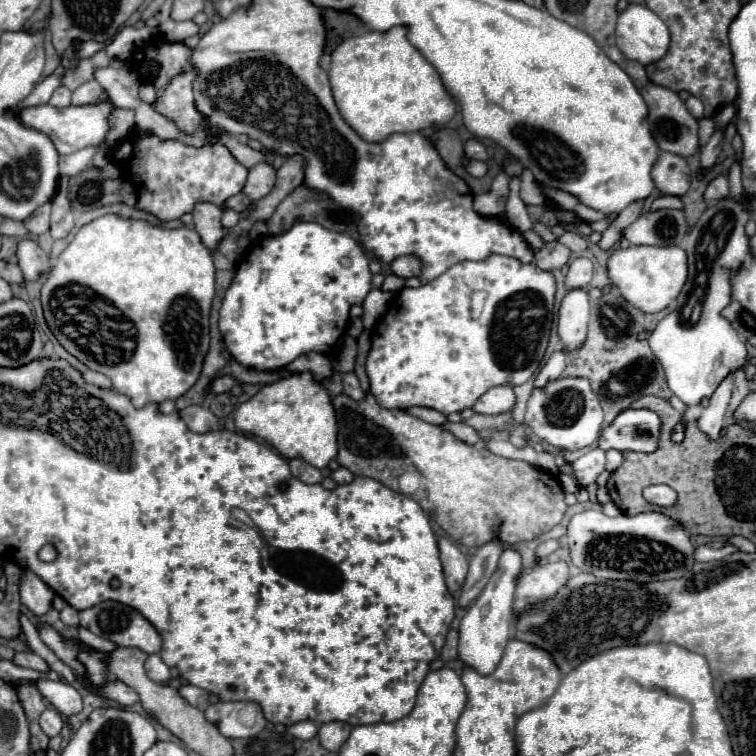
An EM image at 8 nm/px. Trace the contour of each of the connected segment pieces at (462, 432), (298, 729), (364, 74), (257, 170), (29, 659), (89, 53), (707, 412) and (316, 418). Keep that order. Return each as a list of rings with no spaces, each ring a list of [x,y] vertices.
[[[445,421],[441,427],[443,427],[445,431],[449,431],[449,433],[453,433],[457,439],[461,439],[461,441],[465,441],[465,443],[471,443],[471,445],[481,443],[481,435],[479,435],[473,427],[465,425],[465,423],[449,423],[449,421]]]
[[[299,721],[295,725],[289,725],[287,731],[297,739],[313,739],[317,735],[317,725],[313,721]]]
[[[393,27],[387,33],[369,31],[345,39],[331,53],[329,81],[341,117],[361,139],[369,143],[381,143],[395,133],[413,133],[427,127],[443,125],[451,121],[455,115],[455,101],[445,93],[445,87],[441,85],[437,71],[433,69],[433,65],[429,65],[429,61],[425,61],[425,57],[421,57],[421,53],[417,53],[413,45],[409,45],[405,29],[401,27]]]
[[[257,163],[255,167],[249,169],[245,187],[243,187],[243,195],[247,195],[249,199],[261,199],[269,193],[269,189],[273,187],[275,181],[275,169],[267,163]]]
[[[15,653],[13,657],[13,663],[19,665],[19,667],[27,667],[27,669],[37,669],[37,671],[47,671],[47,663],[35,655],[35,653]]]
[[[86,41],[79,46],[78,54],[81,59],[89,58],[95,55],[101,49],[103,49],[103,43],[96,41]]]
[[[729,375],[719,387],[717,393],[709,399],[709,405],[701,411],[697,419],[697,427],[709,437],[709,439],[719,439],[721,429],[723,429],[723,417],[731,399],[731,389],[733,389],[733,375]]]
[[[297,373],[289,379],[265,385],[249,403],[237,407],[235,427],[241,433],[265,439],[285,459],[303,459],[317,469],[337,457],[337,421],[331,399],[311,373]]]

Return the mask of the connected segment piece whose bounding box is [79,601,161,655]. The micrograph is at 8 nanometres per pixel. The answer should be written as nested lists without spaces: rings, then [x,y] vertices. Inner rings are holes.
[[[103,601],[103,603],[95,605],[95,607],[83,609],[79,613],[79,619],[81,619],[81,627],[87,627],[91,633],[95,633],[95,635],[99,635],[103,639],[109,639],[119,647],[135,647],[135,649],[141,649],[141,651],[145,651],[149,655],[161,651],[161,635],[133,607],[127,607],[127,605],[121,605],[121,603],[115,603],[115,601]]]

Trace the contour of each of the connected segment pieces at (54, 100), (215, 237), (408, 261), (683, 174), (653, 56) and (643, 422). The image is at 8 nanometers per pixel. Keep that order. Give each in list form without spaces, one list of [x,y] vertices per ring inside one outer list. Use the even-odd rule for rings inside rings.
[[[63,85],[57,87],[55,93],[49,99],[49,105],[53,105],[53,107],[69,107],[71,105],[71,91],[67,87],[63,87]]]
[[[205,201],[195,203],[195,209],[193,209],[195,231],[201,235],[201,241],[211,251],[213,251],[213,245],[217,245],[217,241],[221,241],[221,237],[225,237],[225,229],[221,225],[221,213],[223,213],[221,207],[217,207],[213,203],[205,203]]]
[[[399,257],[391,263],[391,271],[397,277],[409,279],[409,277],[419,277],[421,273],[421,261],[417,257]]]
[[[659,153],[651,169],[651,179],[661,193],[683,197],[689,189],[691,171],[683,157],[677,157],[675,153]]]
[[[629,3],[617,19],[617,47],[641,65],[659,61],[669,49],[667,25],[645,5]]]
[[[625,409],[615,417],[615,421],[603,429],[599,437],[599,447],[603,451],[639,451],[649,453],[657,449],[659,439],[659,417],[647,409]]]

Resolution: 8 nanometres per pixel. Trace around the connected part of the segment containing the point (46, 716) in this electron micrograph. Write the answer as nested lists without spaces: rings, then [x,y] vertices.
[[[45,709],[39,717],[39,725],[49,737],[55,737],[55,735],[59,735],[59,731],[63,727],[63,717],[55,709]]]

